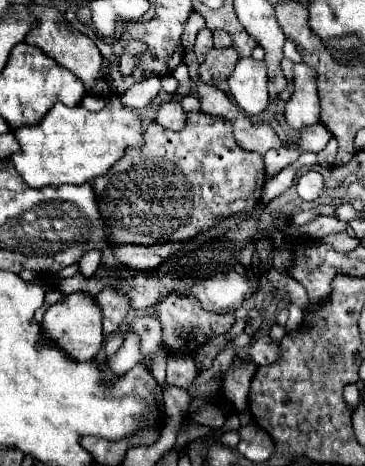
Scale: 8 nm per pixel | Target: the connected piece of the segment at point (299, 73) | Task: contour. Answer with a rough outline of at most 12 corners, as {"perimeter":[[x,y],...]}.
{"perimeter":[[293,65],[295,91],[285,103],[291,129],[319,123],[315,71]]}

